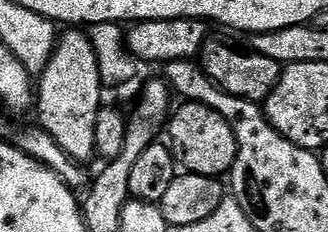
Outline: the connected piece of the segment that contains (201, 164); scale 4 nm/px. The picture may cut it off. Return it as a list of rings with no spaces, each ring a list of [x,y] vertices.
[[[185,102],[180,106],[182,108],[179,110],[177,108],[172,113],[167,124],[167,129],[169,128],[167,143],[172,148],[173,156],[177,159],[178,165],[185,172],[194,172],[204,176],[221,178],[224,177],[224,172],[225,175],[232,173],[237,143],[227,118],[223,118],[223,114],[211,110],[211,106],[192,102]]]

